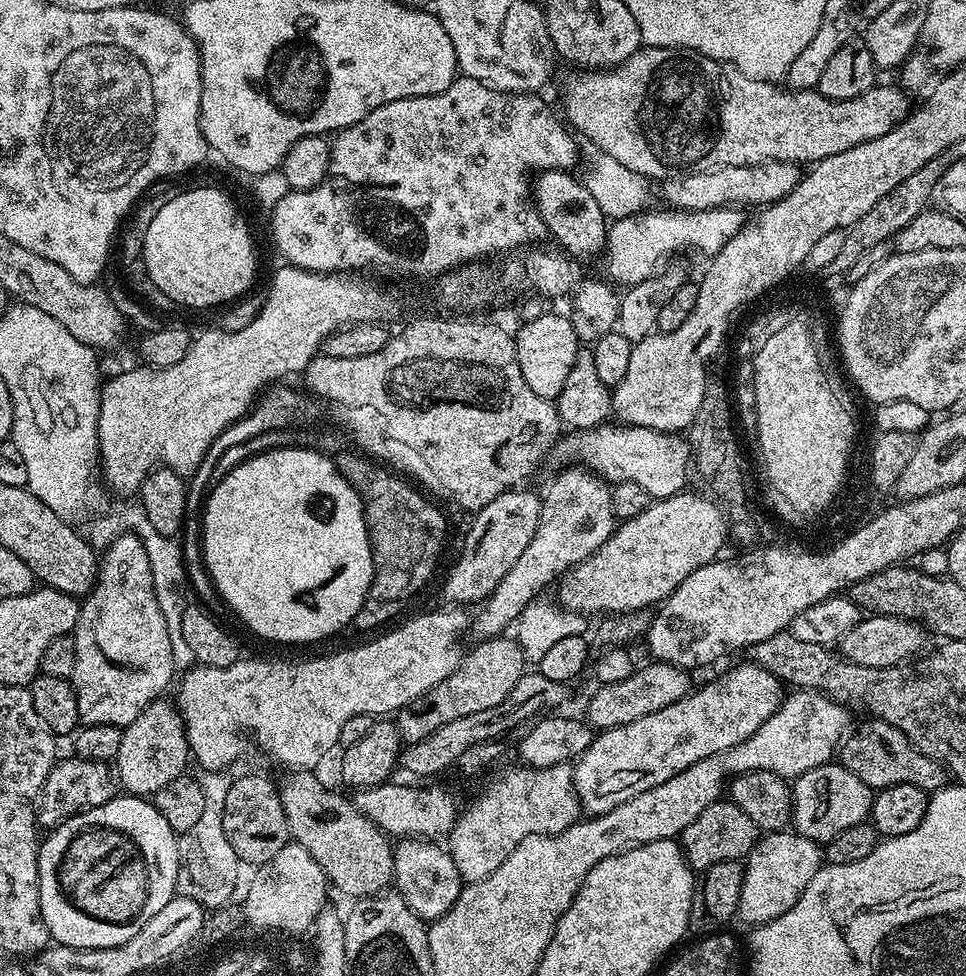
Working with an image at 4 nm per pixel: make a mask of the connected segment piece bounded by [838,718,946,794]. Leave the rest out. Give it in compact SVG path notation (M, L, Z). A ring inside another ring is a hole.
M879 718L871 722L873 724L862 725L856 733L853 731L843 741L838 752L839 763L854 774L858 774L858 778L862 778L862 782L866 782L866 786L873 790L892 787L898 783L909 783L910 786L920 787L922 791L931 794L945 787L946 769L944 765L922 754L910 743L906 734L902 734L894 726L885 724Z

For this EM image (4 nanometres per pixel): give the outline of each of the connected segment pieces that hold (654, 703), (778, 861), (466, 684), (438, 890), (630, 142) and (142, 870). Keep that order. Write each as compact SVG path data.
M651 662L645 668L637 667L622 682L614 682L597 687L597 692L588 700L587 719L593 725L600 724L601 729L617 728L630 722L638 722L638 718L646 718L646 714L654 714L693 691L694 685L687 671L675 664Z
M794 830L765 833L748 852L744 860L744 874L737 915L748 926L768 924L794 906L811 878L824 862L821 845Z
M501 634L491 636L489 640L476 642L476 645L472 648L472 653L469 656L467 653L461 659L456 669L445 678L443 686L431 688L426 695L418 697L413 704L409 704L407 708L400 709L394 723L396 729L400 731L401 741L424 740L432 732L433 728L446 726L446 722L450 722L454 718L462 718L466 714L478 714L478 710L490 710L494 706L498 706L498 702L502 702L502 698L506 698L506 694L510 694L510 690L514 690L514 686L524 676L525 671L526 657L524 651L520 649L519 643L511 635Z
M405 837L393 847L393 885L417 917L425 922L433 922L442 917L452 907L463 888L463 880L447 849L434 845L433 841Z
M644 46L615 68L572 70L564 80L563 115L581 137L584 135L592 143L593 149L610 154L626 170L647 176L649 181L663 182L719 168L721 164L750 166L785 160L797 166L811 166L862 142L882 138L910 113L905 89L882 84L866 90L866 94L858 94L858 98L830 100L818 90L789 90L766 80L755 80L737 68L721 66L695 52Z
M117 794L102 806L88 808L56 825L39 841L38 882L42 918L56 944L71 948L113 948L130 942L176 893L179 870L177 833L151 799Z

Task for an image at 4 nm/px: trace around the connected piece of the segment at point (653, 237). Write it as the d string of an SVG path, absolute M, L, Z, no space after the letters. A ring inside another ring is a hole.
M736 206L711 208L705 212L652 211L645 210L639 216L627 216L611 221L606 241L606 257L608 256L609 262L612 263L617 285L631 286L650 278L668 260L667 256L684 252L687 248L715 254L722 250L722 246L726 246L726 242L730 242L730 238L734 238L734 234L738 234L746 223L746 217L740 213L743 211Z

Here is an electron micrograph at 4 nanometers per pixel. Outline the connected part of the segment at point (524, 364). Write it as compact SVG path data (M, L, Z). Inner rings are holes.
M551 314L521 323L519 328L520 333L517 331L514 339L522 378L526 378L526 386L530 386L530 390L534 390L534 394L538 394L544 400L555 401L556 396L562 394L562 385L566 382L566 378L570 374L570 366L574 366L574 358L582 346L581 341L576 339L576 331L572 321L567 315Z

